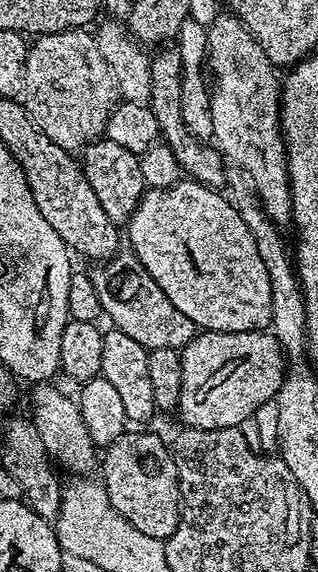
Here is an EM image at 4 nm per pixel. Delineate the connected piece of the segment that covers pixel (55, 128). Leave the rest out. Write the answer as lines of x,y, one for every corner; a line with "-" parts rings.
87,29
41,34
29,45
22,105
32,123
58,148
80,152
105,137
108,118
121,101
118,80

